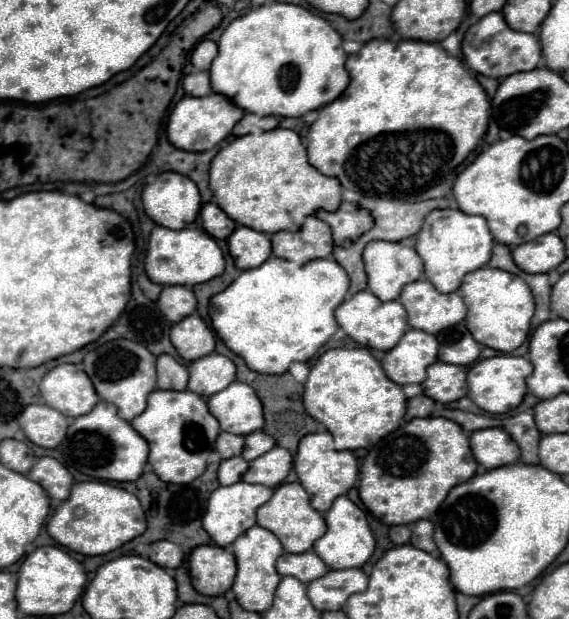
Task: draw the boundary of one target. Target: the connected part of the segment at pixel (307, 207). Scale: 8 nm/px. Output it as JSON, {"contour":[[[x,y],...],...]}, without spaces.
{"contour":[[[282,127],[236,137],[222,147],[212,159],[210,189],[214,203],[230,219],[270,235],[276,231],[296,231],[308,215],[314,215],[318,209],[336,211],[342,203],[340,181],[316,171],[308,163],[300,135]]]}

